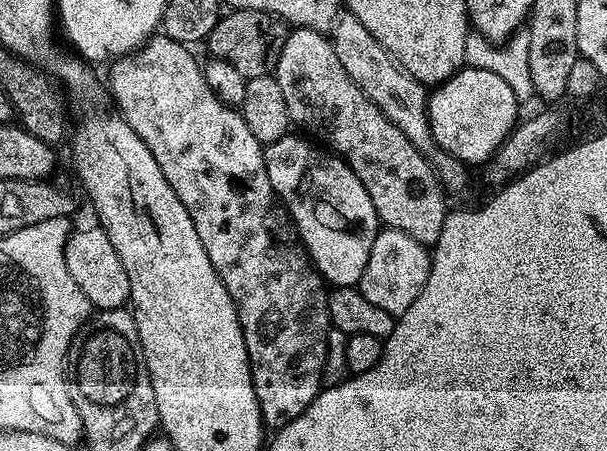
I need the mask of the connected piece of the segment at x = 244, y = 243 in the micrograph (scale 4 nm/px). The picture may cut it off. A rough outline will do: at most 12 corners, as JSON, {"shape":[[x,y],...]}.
{"shape":[[162,32],[110,63],[237,308],[264,427],[324,389],[329,290],[264,144]]}

